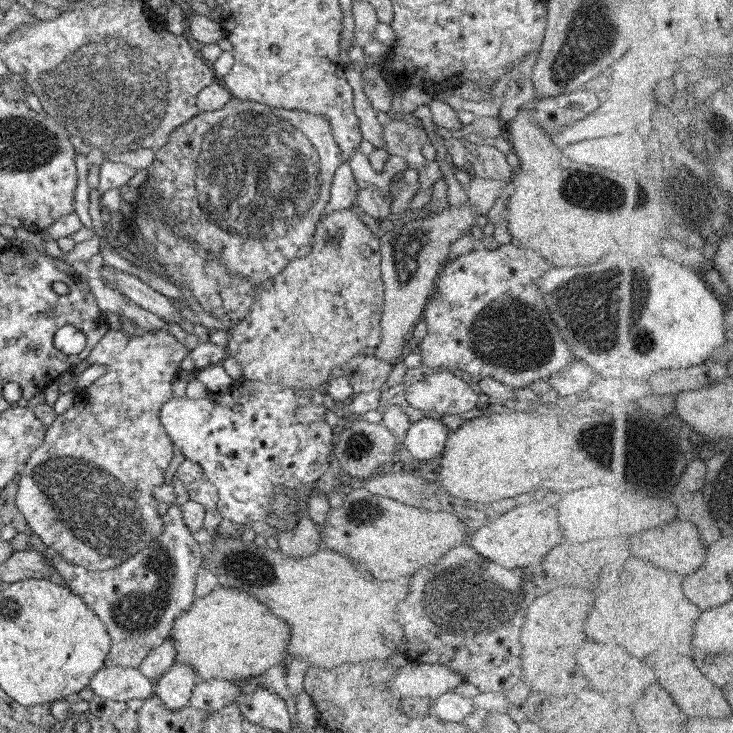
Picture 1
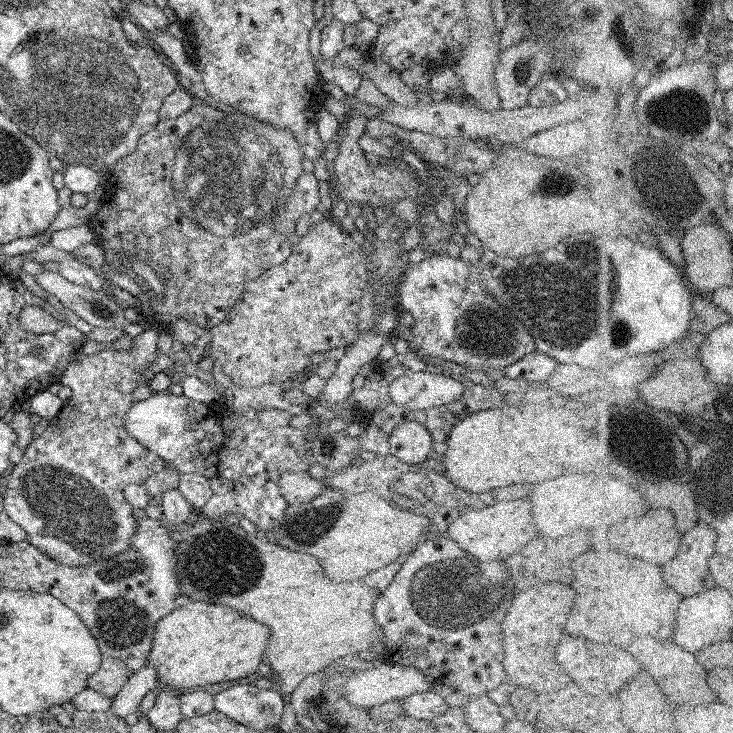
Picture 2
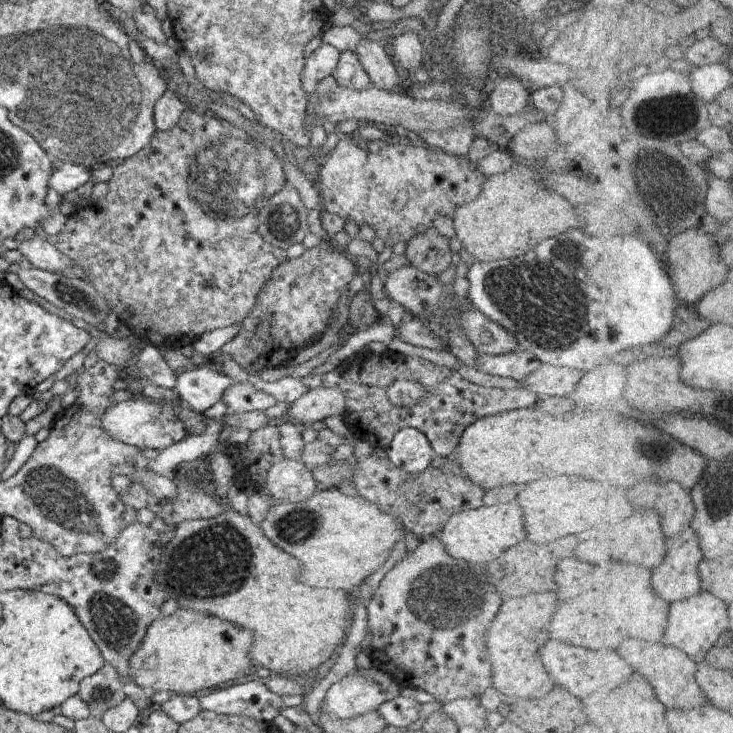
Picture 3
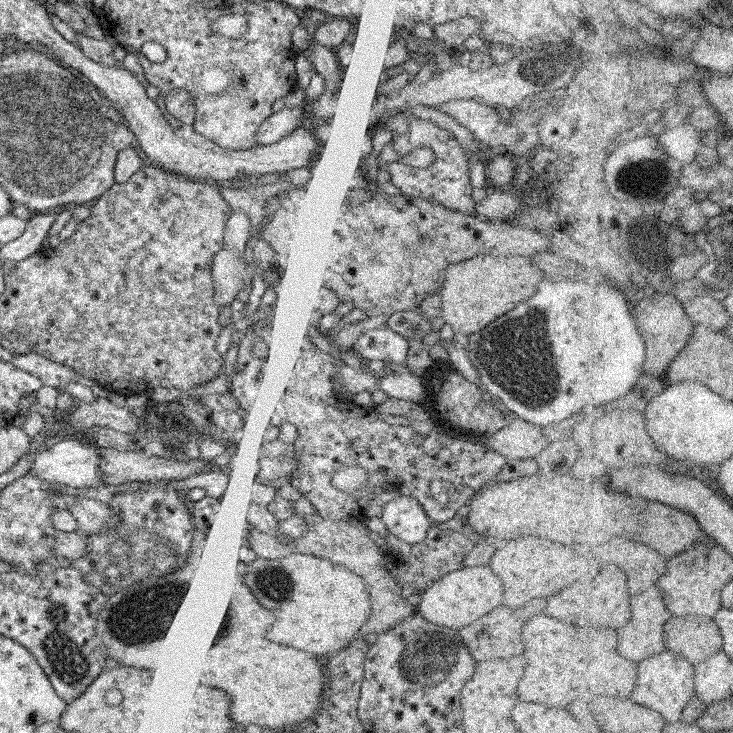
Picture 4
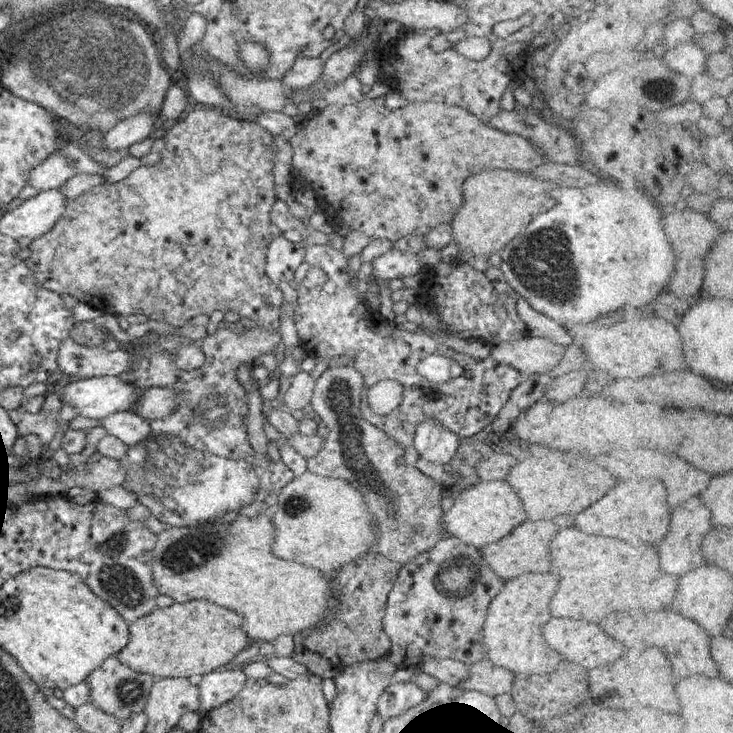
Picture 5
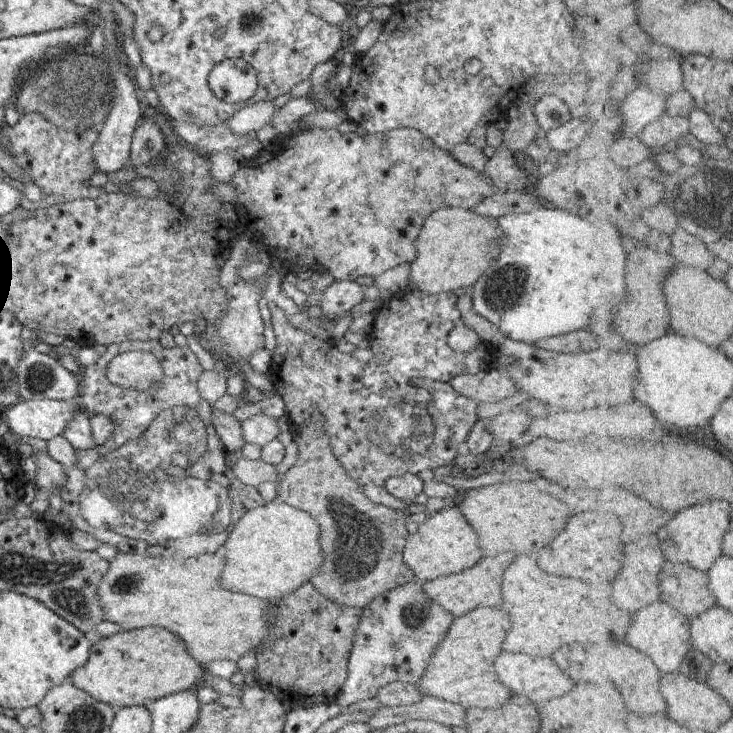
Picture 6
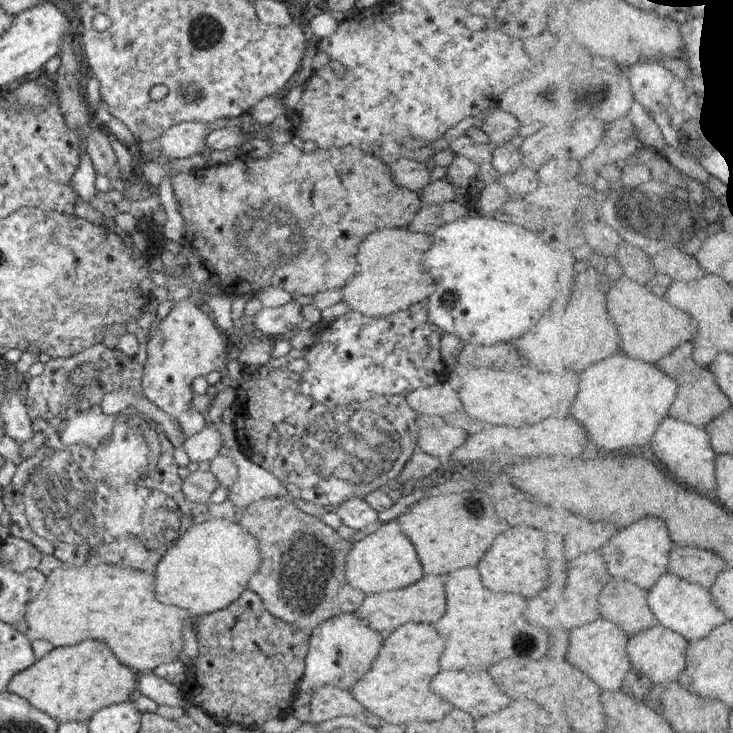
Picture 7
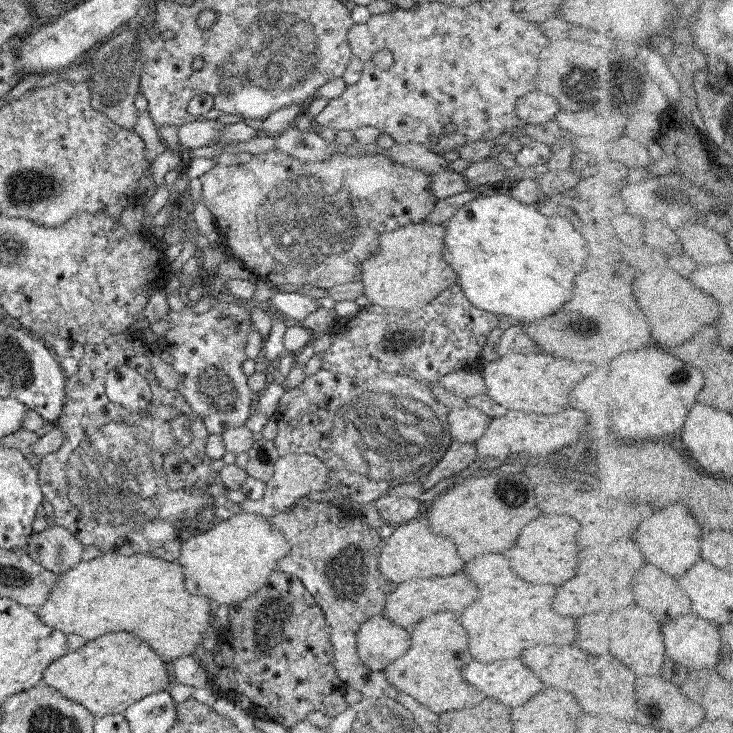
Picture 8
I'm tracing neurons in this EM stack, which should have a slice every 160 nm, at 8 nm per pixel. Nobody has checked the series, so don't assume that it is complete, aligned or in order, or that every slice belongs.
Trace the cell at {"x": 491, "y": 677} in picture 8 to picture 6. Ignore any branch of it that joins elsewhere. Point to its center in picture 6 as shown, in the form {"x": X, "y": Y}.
{"x": 540, "y": 680}

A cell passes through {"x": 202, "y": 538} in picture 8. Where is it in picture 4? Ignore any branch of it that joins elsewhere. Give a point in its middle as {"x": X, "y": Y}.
{"x": 319, "y": 606}

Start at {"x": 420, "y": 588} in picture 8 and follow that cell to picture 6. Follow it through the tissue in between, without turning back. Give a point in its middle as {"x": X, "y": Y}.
{"x": 461, "y": 593}

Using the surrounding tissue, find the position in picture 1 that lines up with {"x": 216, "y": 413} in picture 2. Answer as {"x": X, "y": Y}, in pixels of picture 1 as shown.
{"x": 233, "y": 410}

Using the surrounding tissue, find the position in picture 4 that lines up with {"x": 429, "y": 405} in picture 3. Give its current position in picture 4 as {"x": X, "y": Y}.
{"x": 428, "y": 465}

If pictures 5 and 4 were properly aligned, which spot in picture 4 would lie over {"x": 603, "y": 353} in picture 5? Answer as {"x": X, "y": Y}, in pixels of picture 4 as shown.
{"x": 564, "y": 443}

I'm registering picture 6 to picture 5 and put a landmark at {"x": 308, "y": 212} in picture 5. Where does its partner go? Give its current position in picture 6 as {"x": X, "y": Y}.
{"x": 283, "y": 239}

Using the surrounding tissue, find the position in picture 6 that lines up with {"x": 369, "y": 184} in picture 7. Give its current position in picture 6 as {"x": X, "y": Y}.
{"x": 411, "y": 171}

